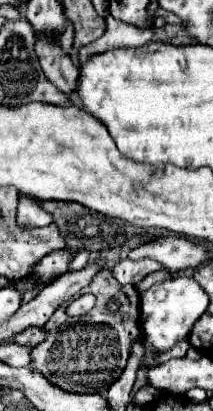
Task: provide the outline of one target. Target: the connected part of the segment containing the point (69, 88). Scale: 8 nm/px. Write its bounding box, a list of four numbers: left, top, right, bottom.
[36,40,78,96]

